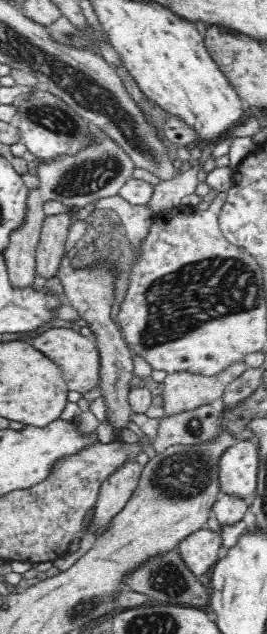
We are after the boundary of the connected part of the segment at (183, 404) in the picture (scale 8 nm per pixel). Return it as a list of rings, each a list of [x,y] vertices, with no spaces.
[[[241,361],[211,377],[191,372],[167,374],[163,383],[163,416],[176,416],[202,405],[220,403],[225,388],[246,369]]]

